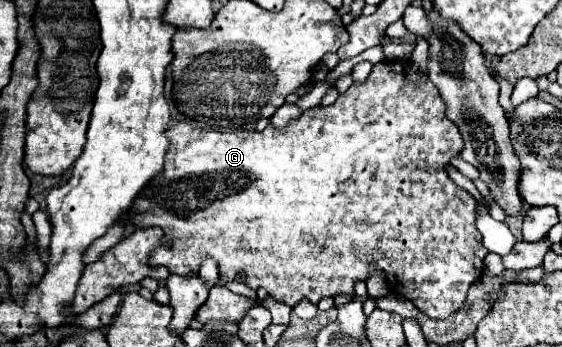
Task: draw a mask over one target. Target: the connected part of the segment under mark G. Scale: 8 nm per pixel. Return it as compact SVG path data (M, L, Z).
M411 60L407 62L377 62L365 82L355 82L347 92L339 94L339 98L329 106L317 106L307 112L303 112L299 118L291 120L283 128L267 126L265 130L243 130L243 132L209 132L199 130L188 122L179 122L171 128L167 128L169 148L165 154L165 166L163 170L139 192L139 198L129 208L129 214L125 222L131 222L137 228L151 228L157 226L163 230L163 240L149 256L149 266L167 266L171 274L177 276L191 276L199 274L201 262L211 256L217 262L219 268L219 280L221 284L229 284L239 278L239 274L245 274L245 284L251 290L257 290L259 286L269 292L271 298L295 306L303 298L307 298L311 304L317 304L321 298L329 296L355 296L355 282L369 278L369 266L383 272L387 278L387 284L393 292L405 294L423 314L429 318L443 320L451 314L455 314L467 296L469 286L479 280L483 274L483 258L489 254L489 250L481 242L481 234L475 226L477 222L477 200L465 192L461 186L457 186L447 176L447 166L451 164L453 156L459 156L463 150L463 138L459 132L459 126L455 126L445 116L445 102L433 86L433 82L427 78L425 72L419 70Z

